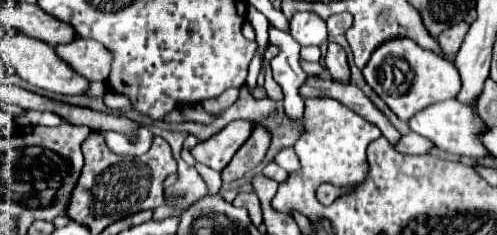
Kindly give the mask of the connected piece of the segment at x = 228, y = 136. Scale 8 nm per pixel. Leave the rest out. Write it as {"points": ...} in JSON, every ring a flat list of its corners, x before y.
{"points":[[233,120,229,122,221,132,213,134,211,138,199,142,195,148,191,148,191,154,197,162,207,164,213,170,223,170,233,154,239,150,239,146,249,138,253,130,253,122,249,120]]}

